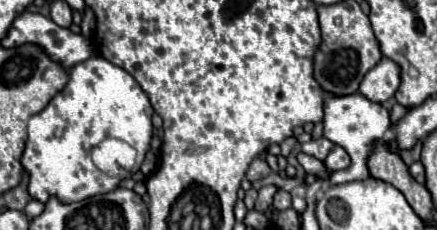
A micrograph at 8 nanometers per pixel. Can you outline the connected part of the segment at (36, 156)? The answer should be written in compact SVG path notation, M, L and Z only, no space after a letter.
M94 55L88 61L74 65L68 73L70 73L70 79L64 85L64 89L40 113L32 115L28 121L28 141L26 141L26 149L22 155L22 167L28 173L28 193L32 199L36 199L40 203L46 203L50 197L56 197L60 203L68 205L68 203L78 203L78 201L84 201L88 197L96 197L96 195L104 195L104 193L114 191L123 179L130 177L132 173L140 169L146 151L150 147L150 139L152 139L152 113L154 113L154 109L148 101L148 95L140 89L140 85L136 83L136 79L132 79L130 73L126 73L122 67L112 65L110 61L106 61L100 55Z

